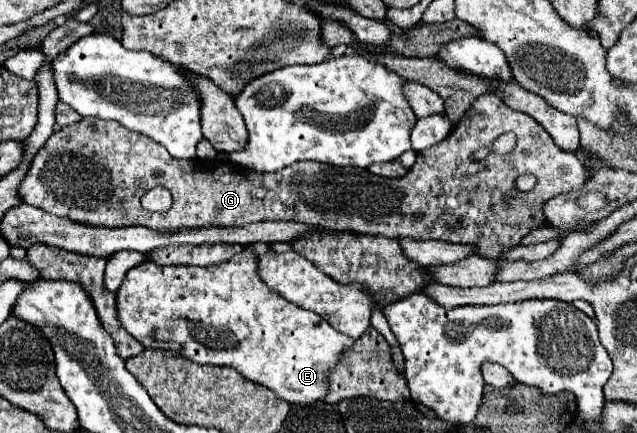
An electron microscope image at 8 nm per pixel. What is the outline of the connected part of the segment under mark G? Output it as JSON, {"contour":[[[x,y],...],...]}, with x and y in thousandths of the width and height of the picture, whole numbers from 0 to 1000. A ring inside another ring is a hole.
{"contour":[[[755,219],[755,229],[749,229],[749,238],[743,238],[743,247],[736,252],[736,266],[730,266],[730,275],[708,303],[708,312],[692,326],[689,335],[677,339],[677,344],[667,344],[661,353],[655,353],[655,372],[651,381],[626,413],[604,413],[604,409],[592,409],[586,400],[579,400],[576,390],[564,390],[564,386],[523,386],[523,381],[507,381],[507,376],[498,376],[498,372],[466,372],[441,395],[429,395],[429,400],[403,400],[403,395],[391,395],[385,386],[375,386],[375,381],[366,381],[363,372],[328,372],[328,367],[300,367],[300,372],[287,372],[287,367],[275,367],[265,358],[265,349],[243,330],[240,321],[234,321],[231,312],[221,312],[221,307],[212,307],[212,303],[203,303],[199,293],[187,289],[184,279],[159,279],[152,270],[133,270],[127,275],[124,284],[115,284],[115,289],[105,289],[105,293],[96,293],[89,307],[83,307],[77,316],[77,326],[61,344],[61,353],[55,358],[52,367],[52,381],[42,400],[42,409],[36,413],[33,432],[30,432],[30,450],[39,469],[52,473],[52,478],[64,478],[68,487],[77,487],[89,501],[108,501],[115,510],[124,510],[124,515],[146,515],[146,520],[155,520],[155,524],[203,524],[203,520],[224,520],[224,524],[240,524],[243,533],[284,533],[290,524],[322,524],[322,520],[350,520],[350,524],[359,524],[359,520],[388,520],[388,515],[400,515],[400,510],[463,510],[463,515],[479,515],[479,520],[501,520],[507,529],[523,529],[523,533],[557,533],[557,538],[576,538],[576,543],[604,543],[604,547],[617,547],[617,552],[626,552],[626,547],[645,547],[645,552],[692,552],[692,557],[705,557],[705,561],[724,561],[724,566],[743,566],[746,570],[746,584],[752,594],[761,594],[761,598],[774,598],[774,603],[783,603],[790,594],[790,584],[799,580],[799,570],[812,570],[812,561],[824,547],[824,538],[849,524],[856,515],[856,497],[852,497],[852,464],[856,460],[865,460],[868,450],[874,446],[884,446],[884,441],[896,441],[896,436],[912,436],[918,427],[918,418],[925,413],[918,386],[912,381],[912,372],[900,358],[900,353],[890,353],[890,349],[881,349],[868,321],[862,321],[862,307],[837,275],[830,270],[827,261],[818,261],[818,256],[805,256],[802,247],[796,247],[786,229],[780,229],[780,219]],[[796,303],[805,303],[812,312],[812,339],[805,353],[799,358],[771,358],[761,367],[761,372],[743,372],[743,353],[755,339],[771,339],[774,321],[780,321],[783,312],[796,307]],[[812,404],[840,404],[843,409],[843,427],[827,441],[827,446],[818,446],[808,432],[808,413]],[[246,427],[256,427],[262,432],[268,446],[272,446],[272,460],[275,460],[275,478],[268,478],[265,487],[259,492],[237,492],[237,487],[228,487],[221,478],[221,455],[246,432]]]}

